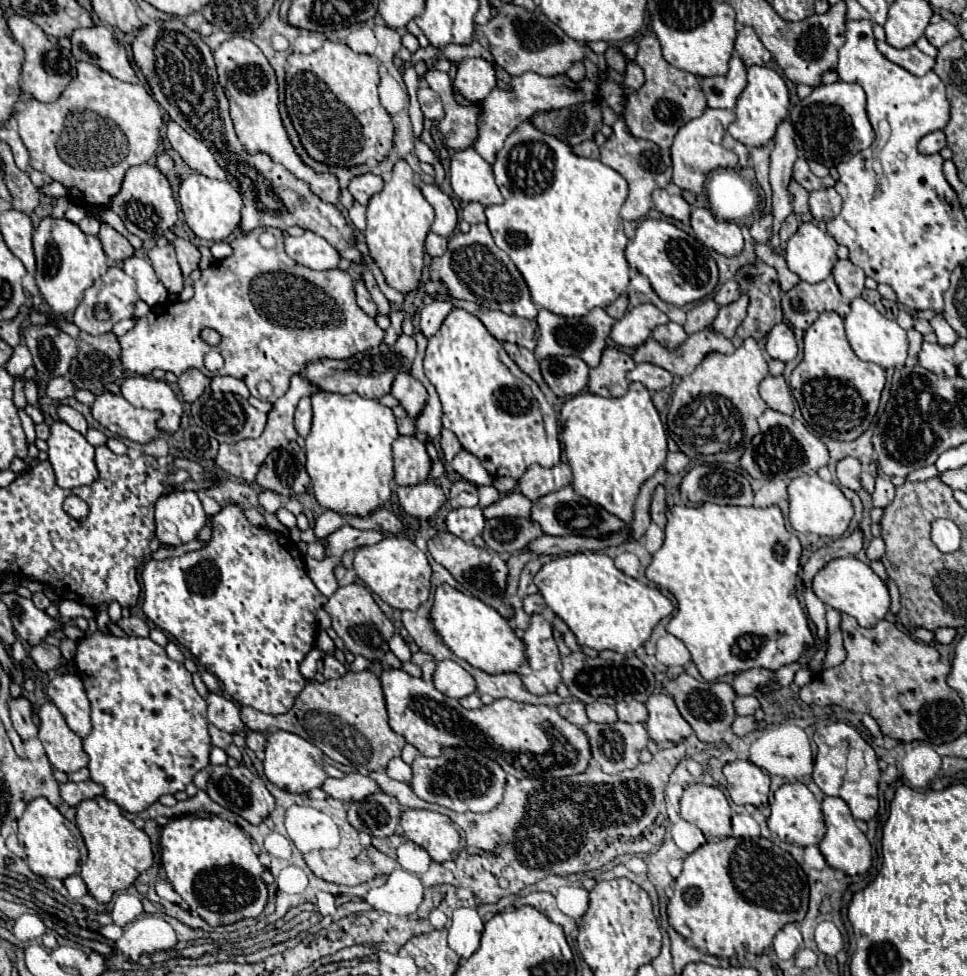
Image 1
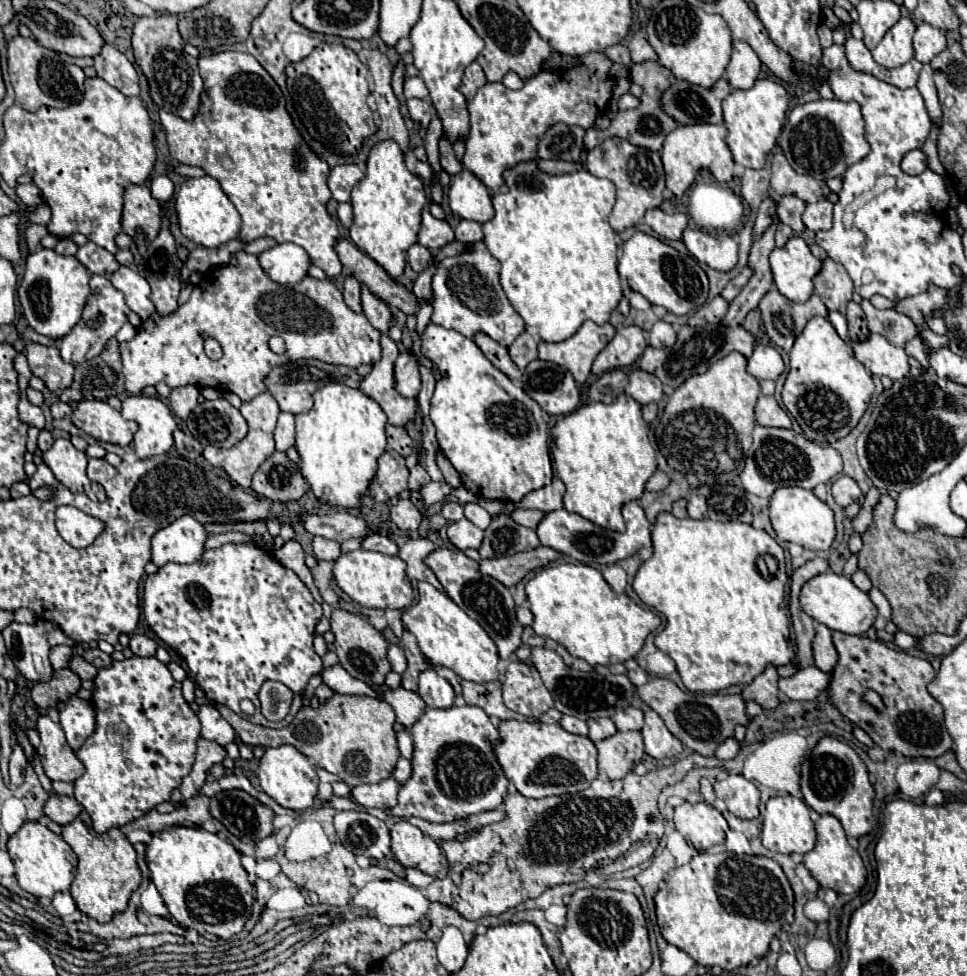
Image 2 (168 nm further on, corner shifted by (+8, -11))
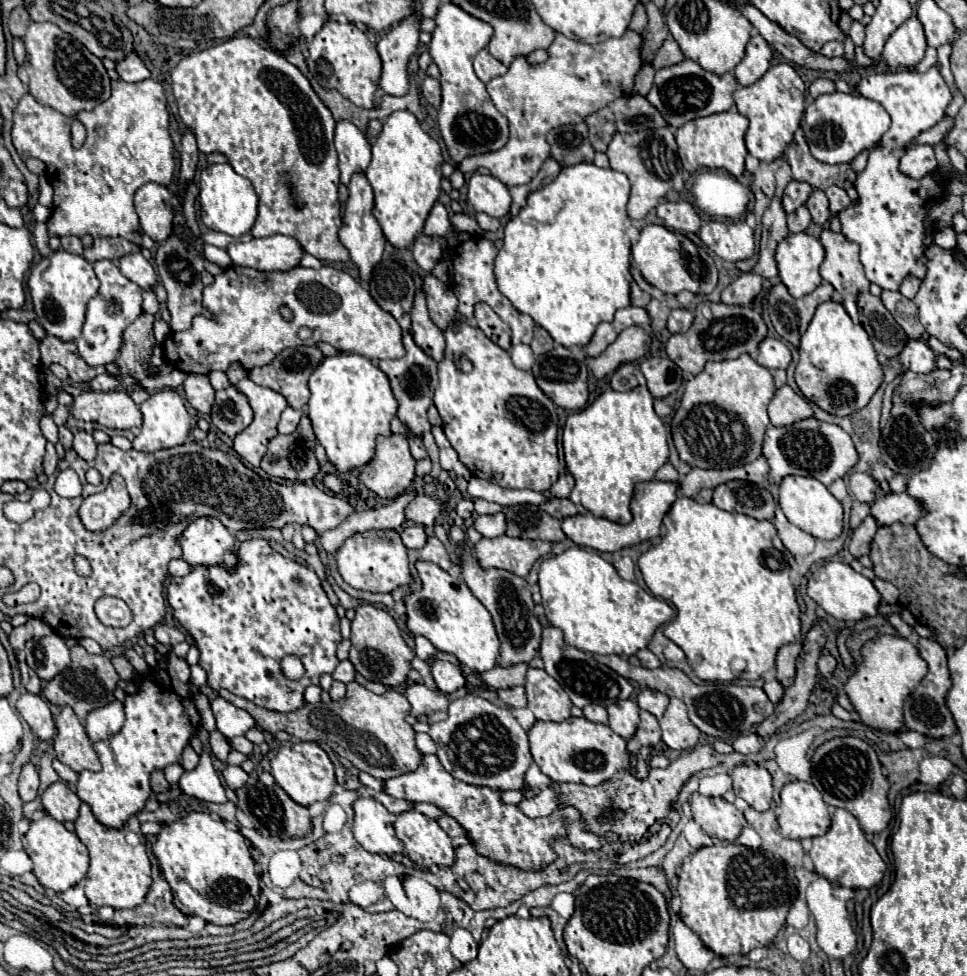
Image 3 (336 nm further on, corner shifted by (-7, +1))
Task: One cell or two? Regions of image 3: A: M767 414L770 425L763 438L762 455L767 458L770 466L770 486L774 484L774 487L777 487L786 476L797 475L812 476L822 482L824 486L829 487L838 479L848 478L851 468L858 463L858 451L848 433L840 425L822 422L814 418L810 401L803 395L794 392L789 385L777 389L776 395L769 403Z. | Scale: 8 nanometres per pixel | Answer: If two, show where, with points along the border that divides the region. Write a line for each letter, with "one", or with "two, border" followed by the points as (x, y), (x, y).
A: two, border (812, 417), (805, 417), (782, 427), (770, 425)

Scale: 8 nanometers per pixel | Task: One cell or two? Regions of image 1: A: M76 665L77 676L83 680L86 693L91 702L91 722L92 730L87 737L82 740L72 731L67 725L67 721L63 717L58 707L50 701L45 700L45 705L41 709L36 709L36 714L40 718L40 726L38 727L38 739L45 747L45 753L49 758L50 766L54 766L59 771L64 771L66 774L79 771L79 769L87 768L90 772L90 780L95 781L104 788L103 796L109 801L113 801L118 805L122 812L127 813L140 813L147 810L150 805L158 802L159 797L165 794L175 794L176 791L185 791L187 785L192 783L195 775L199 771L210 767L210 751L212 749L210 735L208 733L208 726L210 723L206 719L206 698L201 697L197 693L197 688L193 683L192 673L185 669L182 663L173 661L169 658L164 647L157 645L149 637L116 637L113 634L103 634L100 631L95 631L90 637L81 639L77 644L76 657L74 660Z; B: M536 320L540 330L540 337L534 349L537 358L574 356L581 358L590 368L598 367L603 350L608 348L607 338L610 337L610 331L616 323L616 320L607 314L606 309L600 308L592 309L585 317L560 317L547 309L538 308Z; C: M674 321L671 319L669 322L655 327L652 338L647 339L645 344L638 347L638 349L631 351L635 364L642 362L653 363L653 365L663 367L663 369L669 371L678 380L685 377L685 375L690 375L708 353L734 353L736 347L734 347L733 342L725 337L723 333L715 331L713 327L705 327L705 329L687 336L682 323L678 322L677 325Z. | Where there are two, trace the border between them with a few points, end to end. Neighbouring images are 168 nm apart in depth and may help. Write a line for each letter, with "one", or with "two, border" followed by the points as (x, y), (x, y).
A: two, border (82, 740), (81, 746), (88, 756), (87, 767)
B: one
C: two, border (687, 337), (674, 348), (668, 348), (654, 338), (651, 338)

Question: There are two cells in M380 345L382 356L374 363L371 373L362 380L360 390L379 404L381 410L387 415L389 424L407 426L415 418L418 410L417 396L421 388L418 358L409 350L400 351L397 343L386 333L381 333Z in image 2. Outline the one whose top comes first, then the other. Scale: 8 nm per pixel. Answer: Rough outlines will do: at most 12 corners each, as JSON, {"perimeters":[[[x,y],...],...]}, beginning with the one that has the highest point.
{"perimeters":[[[381,333],[382,356],[360,390],[379,404],[389,424],[407,426],[417,399],[395,391],[397,343]],[[400,351],[394,365],[395,391],[417,399],[421,379],[413,352]]]}

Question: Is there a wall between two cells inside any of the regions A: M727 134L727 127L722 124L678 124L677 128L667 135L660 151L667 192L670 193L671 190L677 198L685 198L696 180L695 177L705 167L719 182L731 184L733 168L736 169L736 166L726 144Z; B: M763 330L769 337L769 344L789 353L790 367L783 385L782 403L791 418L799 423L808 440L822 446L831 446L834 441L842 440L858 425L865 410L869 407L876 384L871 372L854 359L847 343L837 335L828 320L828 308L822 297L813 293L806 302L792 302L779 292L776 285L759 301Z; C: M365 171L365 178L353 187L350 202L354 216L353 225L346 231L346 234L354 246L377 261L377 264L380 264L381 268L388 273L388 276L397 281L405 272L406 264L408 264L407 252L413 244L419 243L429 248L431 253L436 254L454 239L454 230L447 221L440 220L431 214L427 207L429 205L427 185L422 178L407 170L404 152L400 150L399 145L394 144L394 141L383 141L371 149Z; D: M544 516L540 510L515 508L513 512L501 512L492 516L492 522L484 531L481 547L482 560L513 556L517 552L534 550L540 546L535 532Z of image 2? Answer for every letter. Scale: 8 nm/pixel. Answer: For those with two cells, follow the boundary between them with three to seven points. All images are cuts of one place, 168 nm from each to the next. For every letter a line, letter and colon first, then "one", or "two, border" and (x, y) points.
A: one
B: two, border (827, 318), (821, 316), (813, 317), (794, 339), (788, 352)
C: two, border (426, 206), (421, 211), (417, 242)
D: two, border (510, 513), (509, 516), (515, 522), (534, 529)

